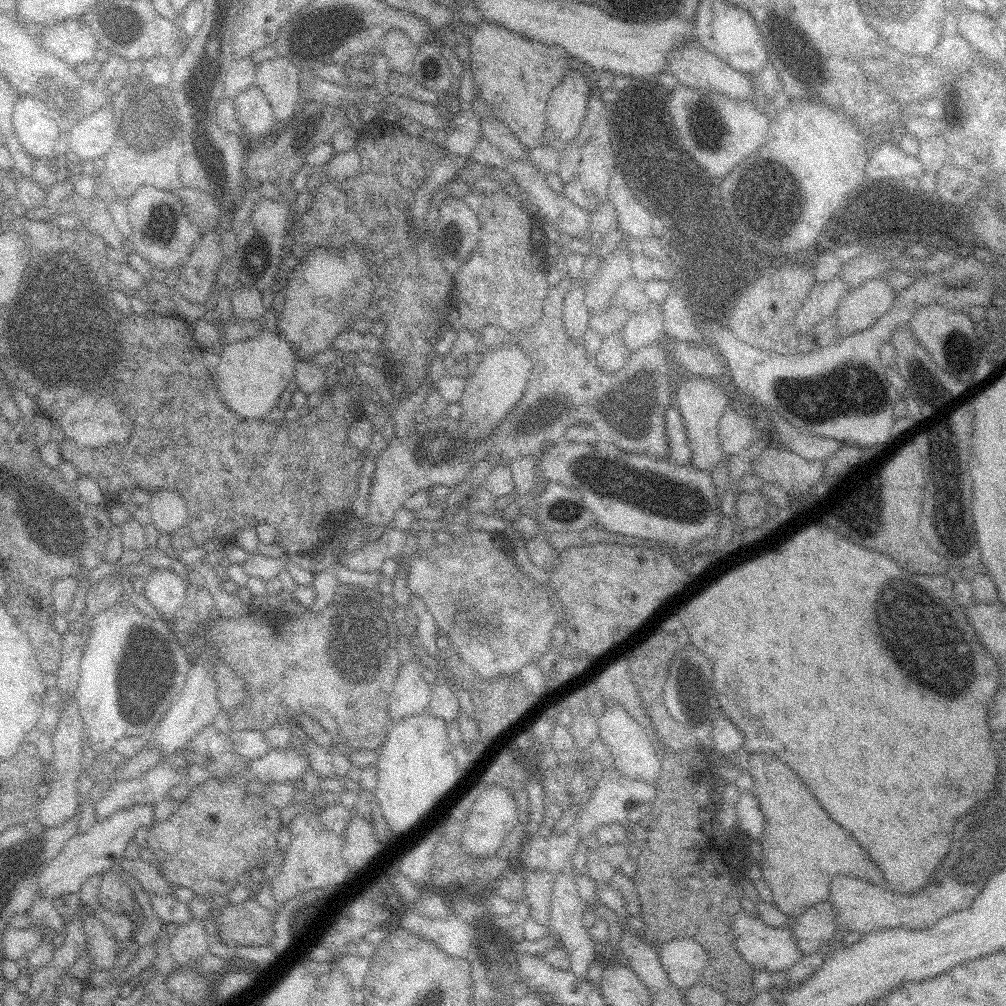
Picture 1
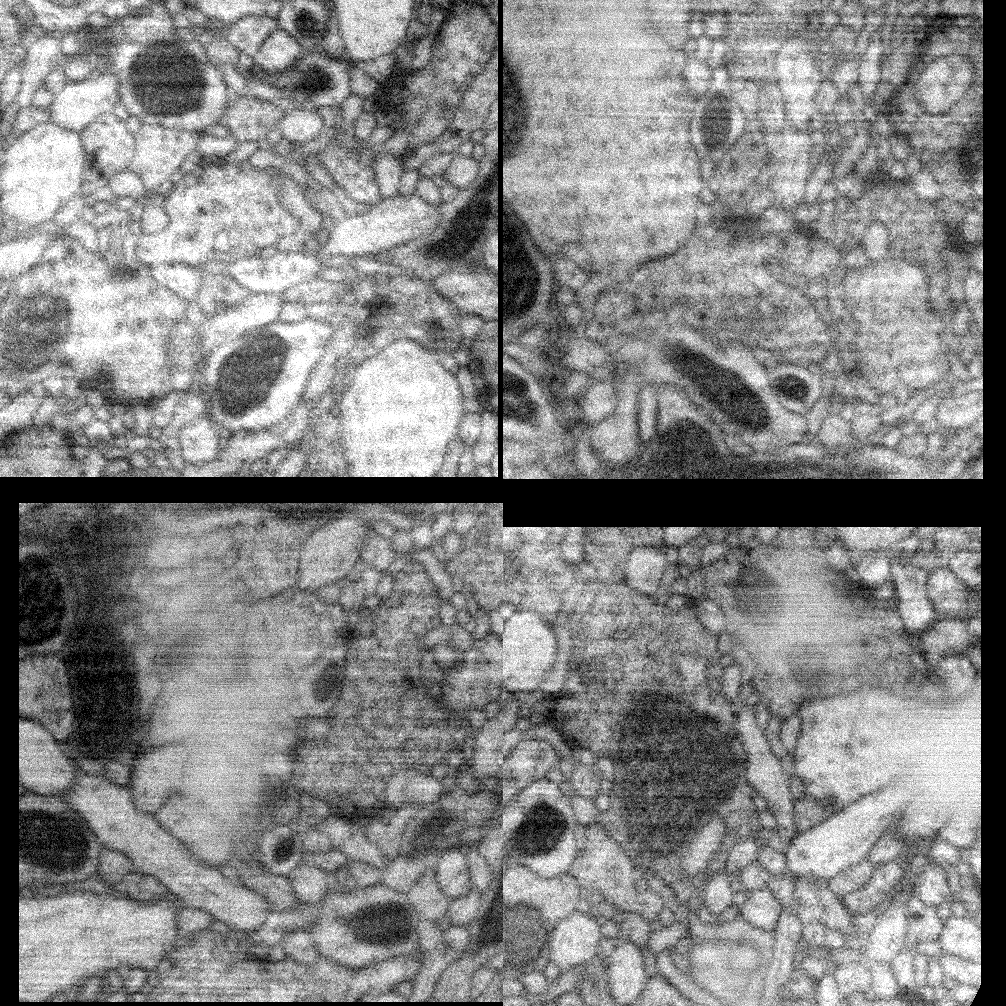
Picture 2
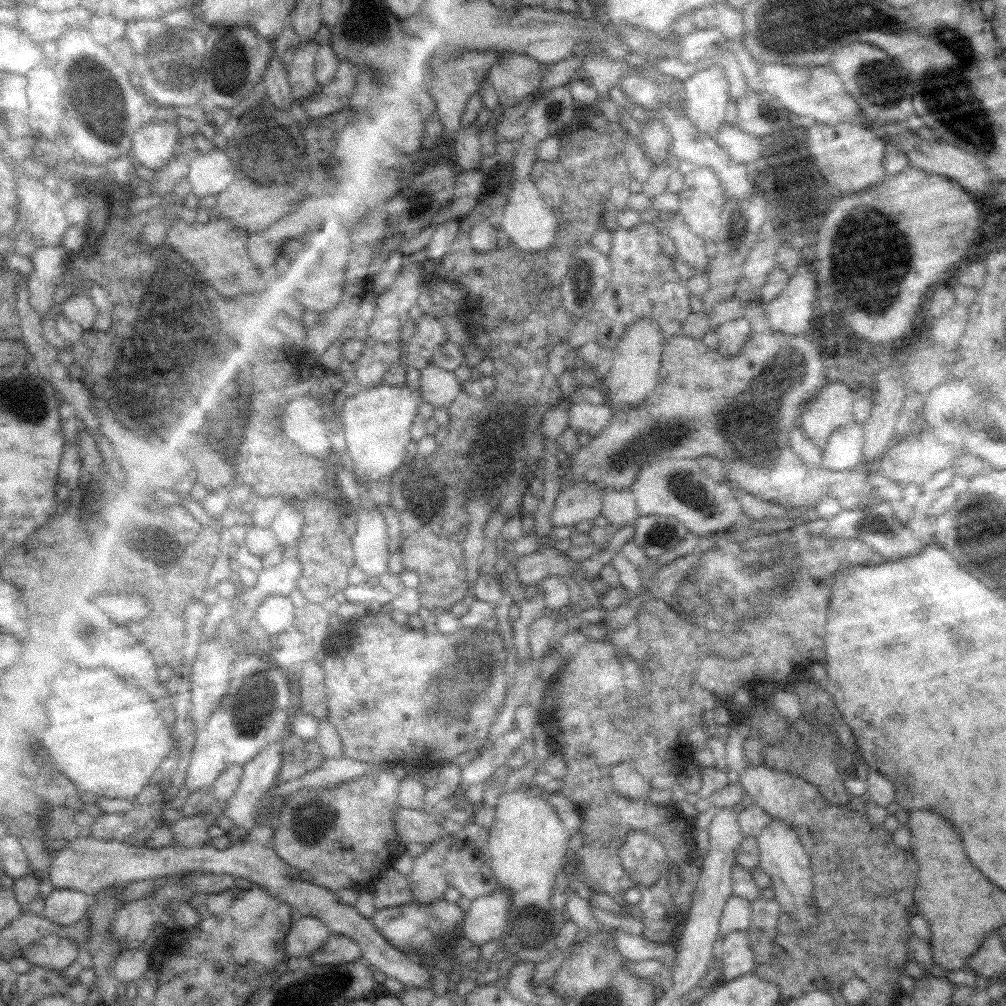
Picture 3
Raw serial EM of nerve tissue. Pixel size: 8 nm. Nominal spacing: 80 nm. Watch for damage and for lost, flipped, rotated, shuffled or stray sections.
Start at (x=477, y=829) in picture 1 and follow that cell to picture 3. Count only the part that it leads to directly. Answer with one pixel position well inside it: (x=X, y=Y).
(x=642, y=857)

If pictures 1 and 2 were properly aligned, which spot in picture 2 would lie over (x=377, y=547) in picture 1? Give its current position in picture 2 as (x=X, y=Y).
(x=970, y=417)

